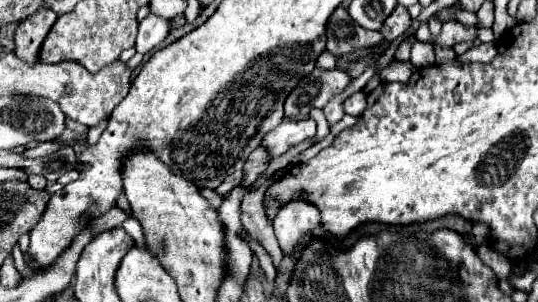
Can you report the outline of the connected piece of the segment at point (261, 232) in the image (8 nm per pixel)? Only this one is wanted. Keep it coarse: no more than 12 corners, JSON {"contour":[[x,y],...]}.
{"contour":[[272,177],[257,179],[257,185],[241,201],[245,231],[269,253],[275,271],[281,269],[283,253],[275,241],[273,225],[263,209]]}

